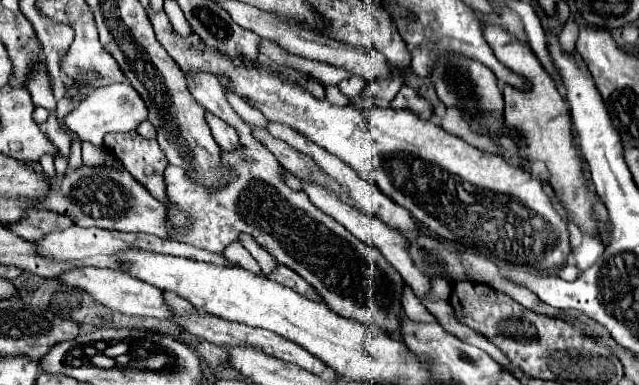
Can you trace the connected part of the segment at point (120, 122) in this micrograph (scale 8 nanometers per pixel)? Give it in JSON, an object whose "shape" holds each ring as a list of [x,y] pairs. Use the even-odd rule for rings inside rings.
{"shape":[[[121,82],[121,84],[101,86],[101,88],[93,90],[85,100],[81,100],[81,104],[75,110],[71,110],[63,118],[63,124],[71,132],[81,136],[81,140],[87,140],[91,144],[101,144],[105,134],[109,134],[109,132],[131,132],[143,120],[147,120],[147,108],[145,108],[141,96],[137,94],[137,90],[131,84]]]}

